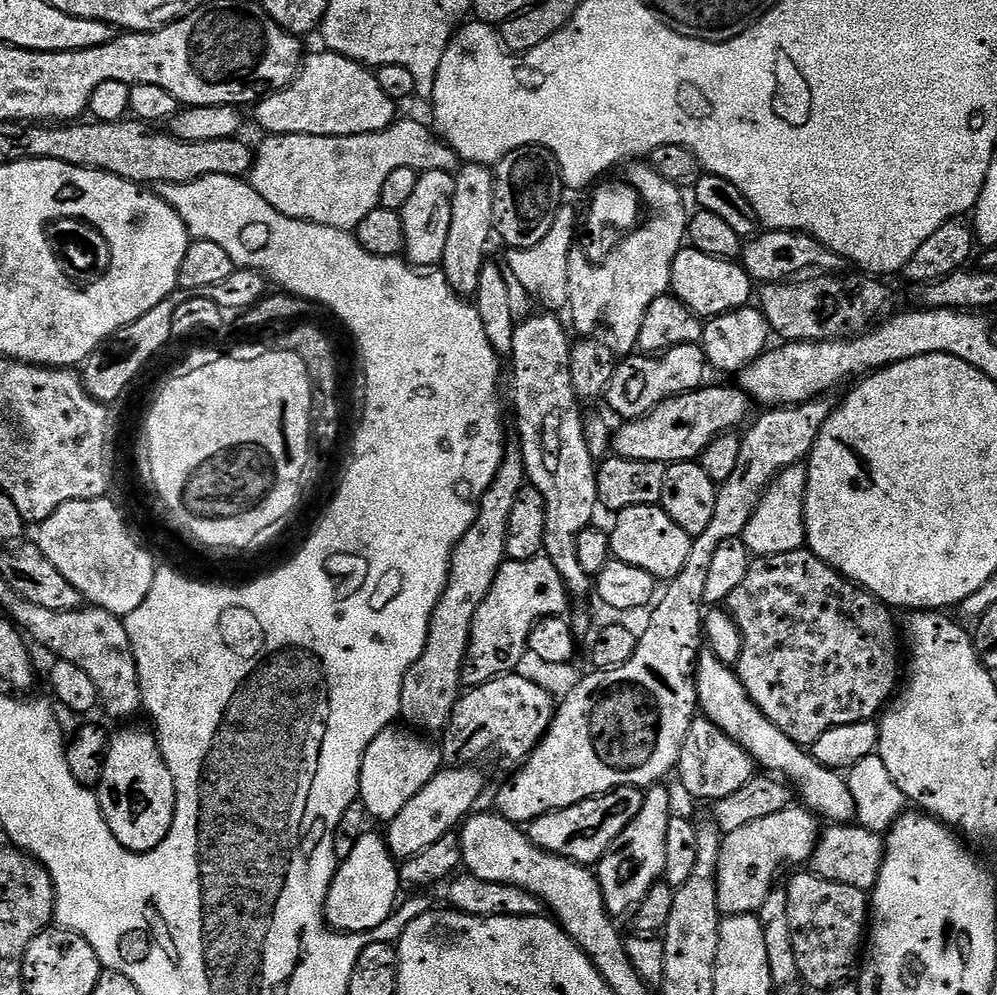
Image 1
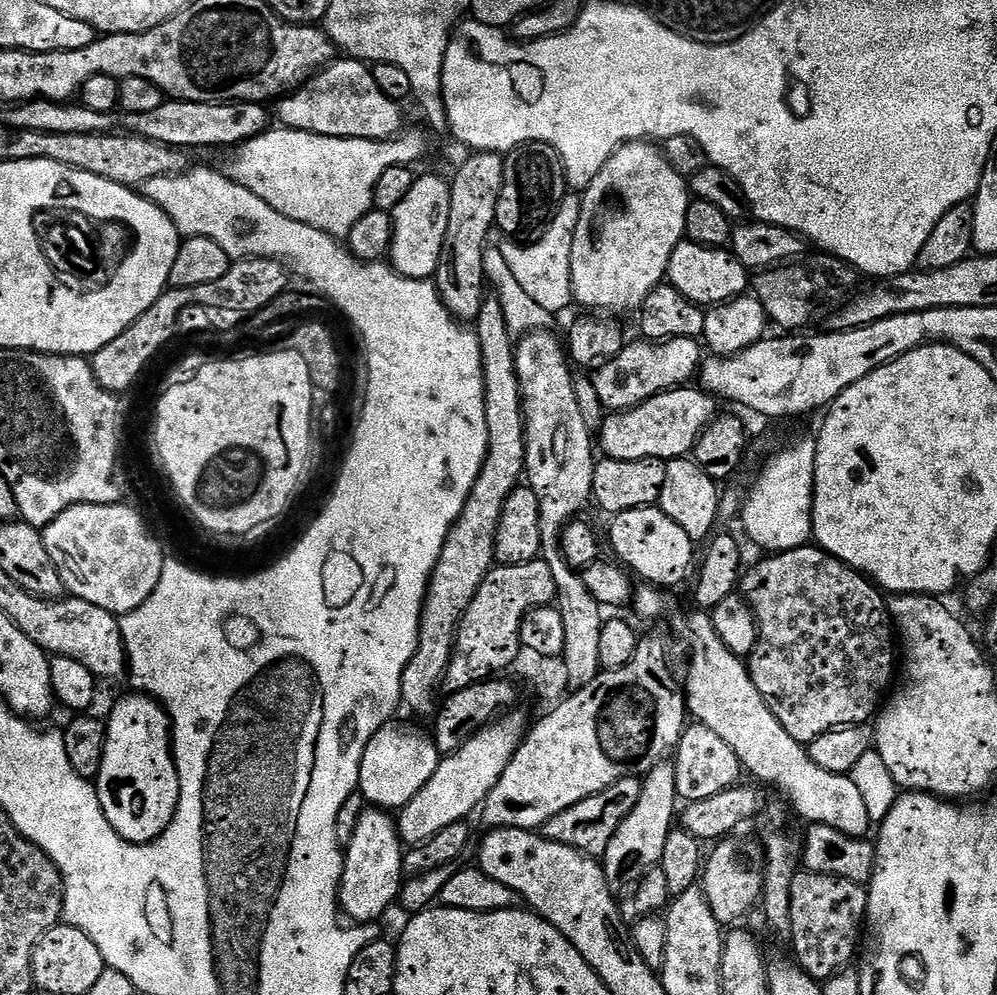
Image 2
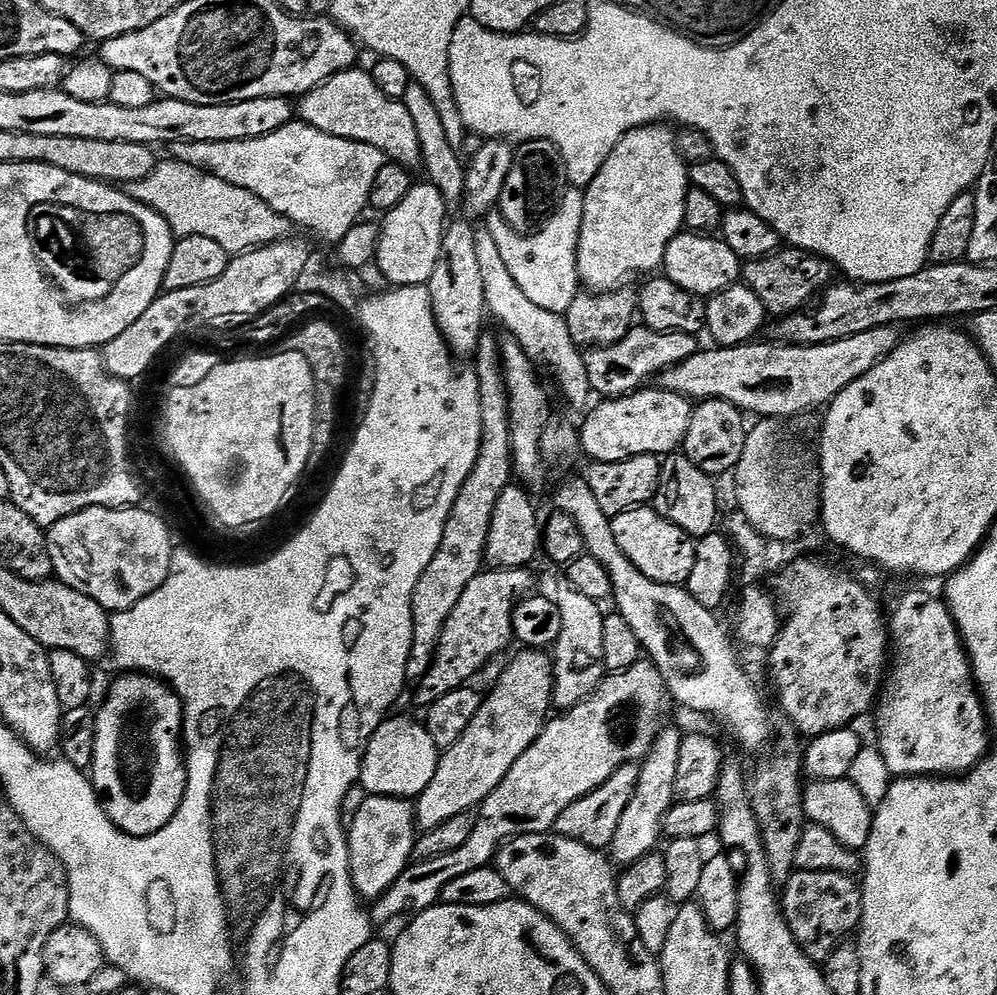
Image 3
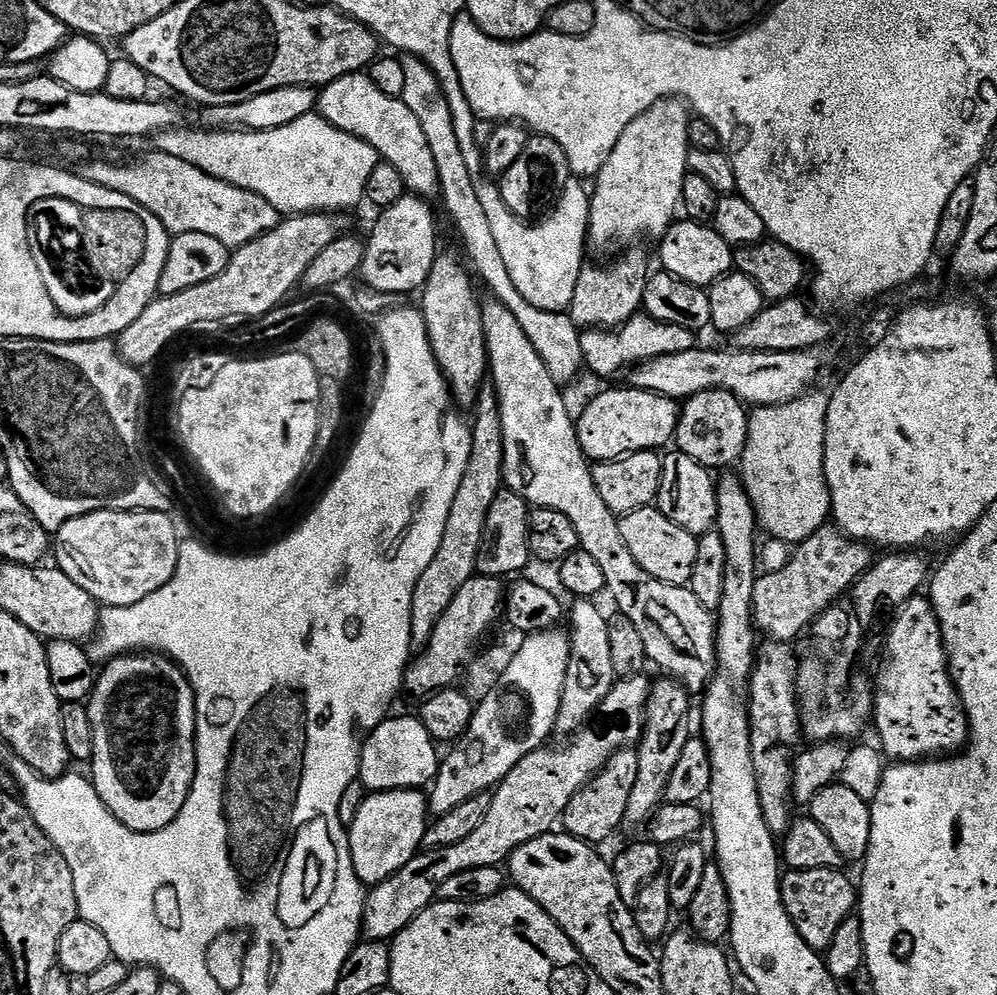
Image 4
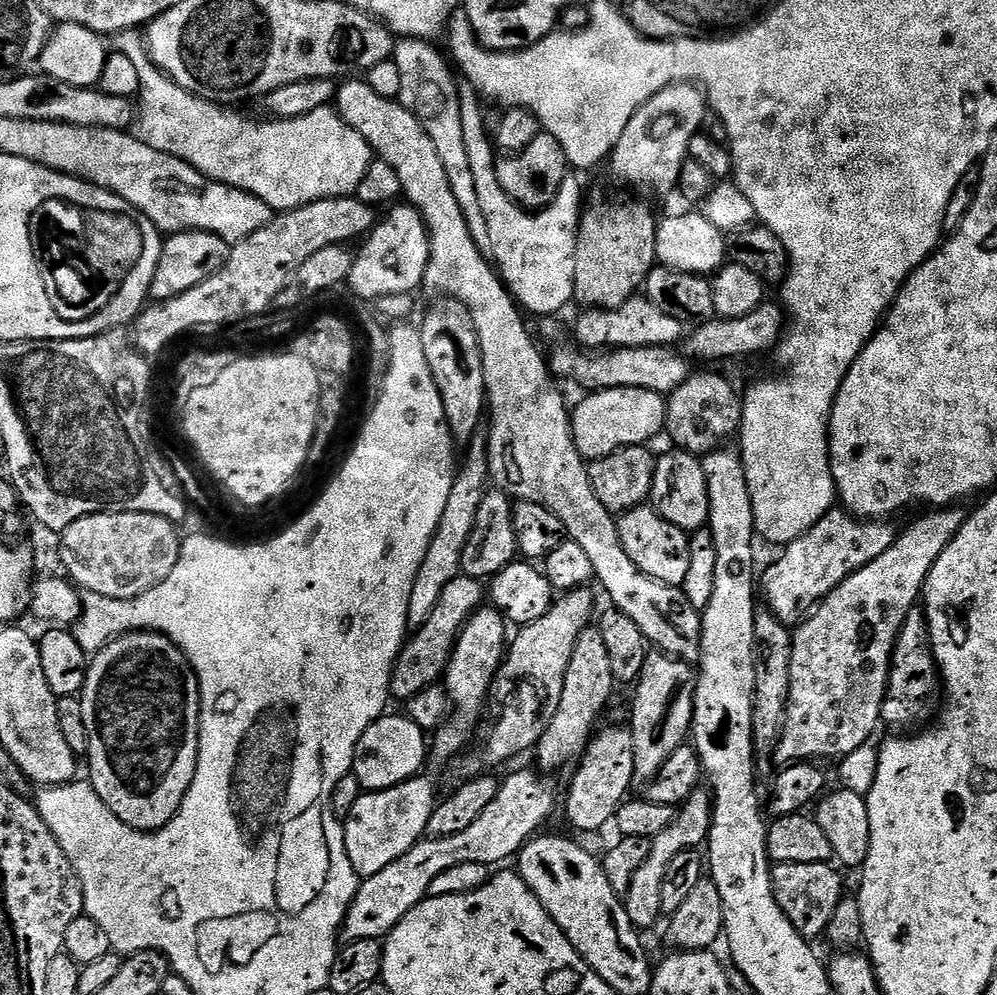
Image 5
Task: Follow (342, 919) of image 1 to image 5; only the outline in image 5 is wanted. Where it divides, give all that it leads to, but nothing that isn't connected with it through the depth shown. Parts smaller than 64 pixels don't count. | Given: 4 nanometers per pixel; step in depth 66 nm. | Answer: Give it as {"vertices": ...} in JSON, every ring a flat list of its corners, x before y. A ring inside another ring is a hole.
{"vertices":[[427,774,414,776,396,788,361,794,343,821,346,854,357,876,373,876,378,870,386,870,390,862,398,862,406,850,425,839,430,814,434,814,437,803,436,784]]}

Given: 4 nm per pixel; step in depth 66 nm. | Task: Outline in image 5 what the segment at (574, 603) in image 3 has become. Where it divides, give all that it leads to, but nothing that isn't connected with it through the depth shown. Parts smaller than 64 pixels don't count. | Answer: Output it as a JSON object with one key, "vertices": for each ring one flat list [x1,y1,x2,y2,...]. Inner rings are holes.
{"vertices":[[589,626,578,638,574,654,570,654,570,666,566,670,566,682,562,686,562,702,558,702,558,711,554,713,554,718,550,718,550,726,546,726,546,731,534,749,535,767,541,773,556,772,567,764,572,766,579,761,594,735,596,719,603,714,612,696,612,688,614,681,606,642,599,627]]}

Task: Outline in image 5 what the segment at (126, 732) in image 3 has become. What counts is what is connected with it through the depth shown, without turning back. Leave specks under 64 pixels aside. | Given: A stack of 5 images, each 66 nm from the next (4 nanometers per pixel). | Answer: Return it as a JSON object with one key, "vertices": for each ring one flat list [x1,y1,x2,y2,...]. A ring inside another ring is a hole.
{"vertices":[[127,632,116,636,101,652,91,657,84,689,80,691,80,705,82,706,82,719,86,721,86,730,90,734,90,746,86,763,92,771,90,783,92,789,106,802,106,806,123,824,136,828,140,832,154,832,165,828,176,817,176,811,182,806,186,798,186,790,190,790,190,782,194,782,194,774,198,766,198,750,200,749,200,683,196,672,188,663,188,656,178,647,169,636,161,632]]}

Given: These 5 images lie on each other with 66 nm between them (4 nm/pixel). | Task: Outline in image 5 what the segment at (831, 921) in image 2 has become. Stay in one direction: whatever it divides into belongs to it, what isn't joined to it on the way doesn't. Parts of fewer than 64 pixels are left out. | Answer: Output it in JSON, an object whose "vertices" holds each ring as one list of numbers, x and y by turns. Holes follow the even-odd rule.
{"vertices":[[831,863,772,864,772,889,774,890,774,898,778,902,778,906,782,906,786,918,794,926,794,930,798,930,798,934,802,934,805,940,809,942,816,942,819,936,821,939,827,933,830,920,834,918,834,910,837,909,840,899,846,895,844,880,832,867]]}

